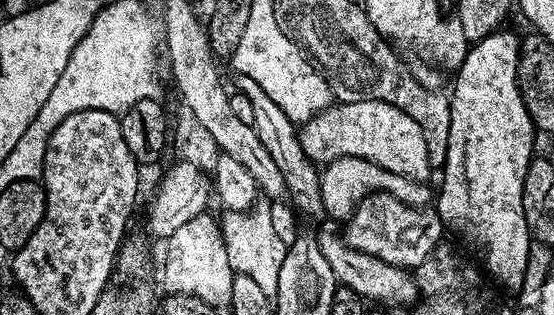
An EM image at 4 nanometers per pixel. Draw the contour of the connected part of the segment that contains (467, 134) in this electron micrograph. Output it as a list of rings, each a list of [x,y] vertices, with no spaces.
[[[506,27],[499,29],[497,34],[486,37],[484,47],[469,50],[469,56],[464,59],[460,68],[462,81],[456,82],[454,93],[449,94],[448,155],[446,164],[440,169],[442,194],[439,197],[437,194],[436,212],[449,232],[451,229],[460,240],[467,241],[474,248],[473,256],[487,274],[490,272],[504,288],[517,291],[520,283],[524,283],[524,267],[528,267],[528,251],[532,240],[521,207],[521,192],[525,173],[536,153],[536,130],[518,90],[520,37],[519,34],[509,33],[508,30]]]

